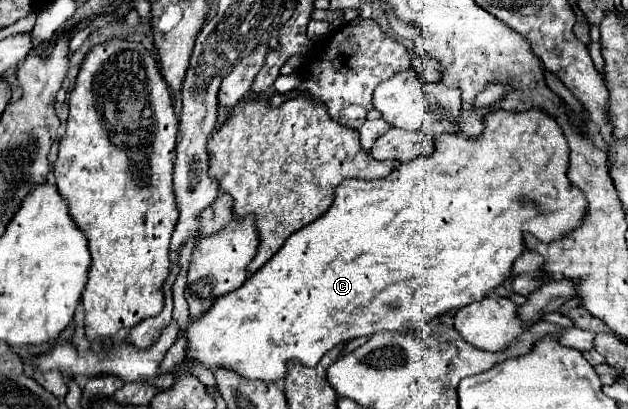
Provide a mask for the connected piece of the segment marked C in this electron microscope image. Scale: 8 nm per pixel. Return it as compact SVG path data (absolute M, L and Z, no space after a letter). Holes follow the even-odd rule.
M534 109L522 111L522 113L492 111L492 113L486 115L484 133L476 141L468 139L464 135L456 135L456 133L452 133L452 135L442 133L442 135L436 137L434 153L430 153L426 157L412 159L410 163L402 163L398 169L394 169L384 179L374 179L374 181L368 181L368 179L344 179L338 185L338 189L336 189L336 197L334 197L332 207L322 217L318 217L312 225L306 225L306 227L298 229L298 233L294 233L282 245L282 249L264 267L260 267L254 275L250 275L242 287L238 287L232 293L220 295L216 299L216 303L208 311L204 311L198 319L190 319L184 331L172 319L172 323L160 333L160 337L146 349L134 347L132 343L120 343L120 345L110 345L106 351L100 351L100 353L86 351L84 355L80 355L78 349L72 345L72 341L66 339L66 341L58 341L50 351L30 357L28 363L32 367L36 367L38 371L58 369L66 379L70 379L70 377L74 379L78 375L88 375L88 377L114 375L114 377L120 377L124 383L148 383L148 385L158 387L160 391L170 389L174 385L174 381L176 381L176 373L188 371L192 361L200 363L202 367L206 367L210 371L216 369L216 367L222 367L222 369L236 371L240 377L246 377L246 379L258 379L258 381L266 381L266 383L276 383L276 381L280 381L286 375L286 363L290 359L300 359L306 367L314 367L326 351L330 351L332 347L336 347L340 343L352 341L356 337L370 337L370 335L374 335L378 331L398 331L398 333L418 331L420 325L430 323L430 321L442 317L444 313L456 311L456 309L460 309L460 307L464 307L464 305L468 305L472 301L478 301L488 291L492 291L498 285L502 285L510 277L510 273L512 273L512 263L524 251L524 233L526 231L536 235L540 241L550 243L554 239L560 239L562 235L566 235L572 229L576 229L582 223L582 219L586 215L586 197L566 177L566 169L568 169L568 165L566 165L568 151L566 149L568 149L568 145L564 143L564 135L558 129L558 123L552 117L548 117L544 111L534 111ZM178 335L184 335L184 339L186 339L186 357L184 357L184 361L188 365L184 361L180 361L178 365L174 365L174 369L162 371L160 363L162 363L166 351L176 343Z

